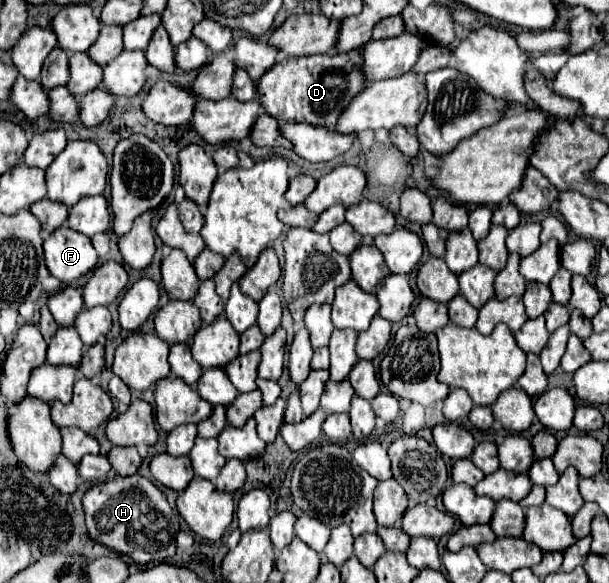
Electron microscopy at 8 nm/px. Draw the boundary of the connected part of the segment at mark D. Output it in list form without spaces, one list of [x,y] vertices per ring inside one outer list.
[[[361,49],[349,53],[325,53],[311,57],[285,57],[267,69],[257,81],[257,97],[265,107],[267,115],[275,117],[279,123],[303,121],[333,129],[339,113],[347,109],[351,97],[365,89],[363,75],[357,65],[361,63]]]

